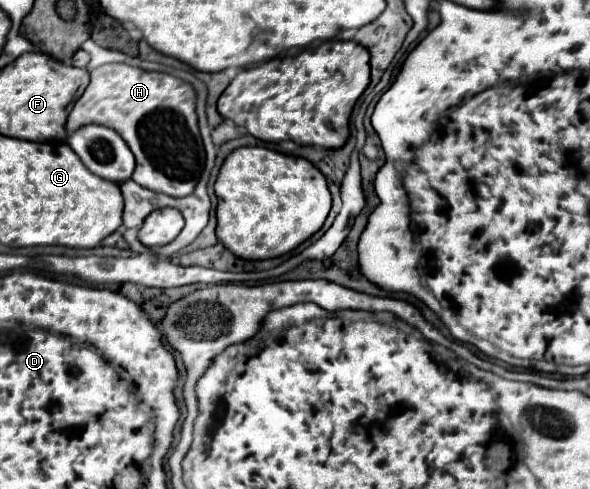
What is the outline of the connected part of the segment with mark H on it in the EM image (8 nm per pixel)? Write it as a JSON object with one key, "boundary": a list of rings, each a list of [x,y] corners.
{"boundary":[[[109,63],[91,71],[91,83],[67,119],[67,133],[85,125],[103,125],[117,131],[137,157],[139,185],[171,197],[187,197],[195,191],[205,165],[195,99],[195,89],[173,75]]]}

